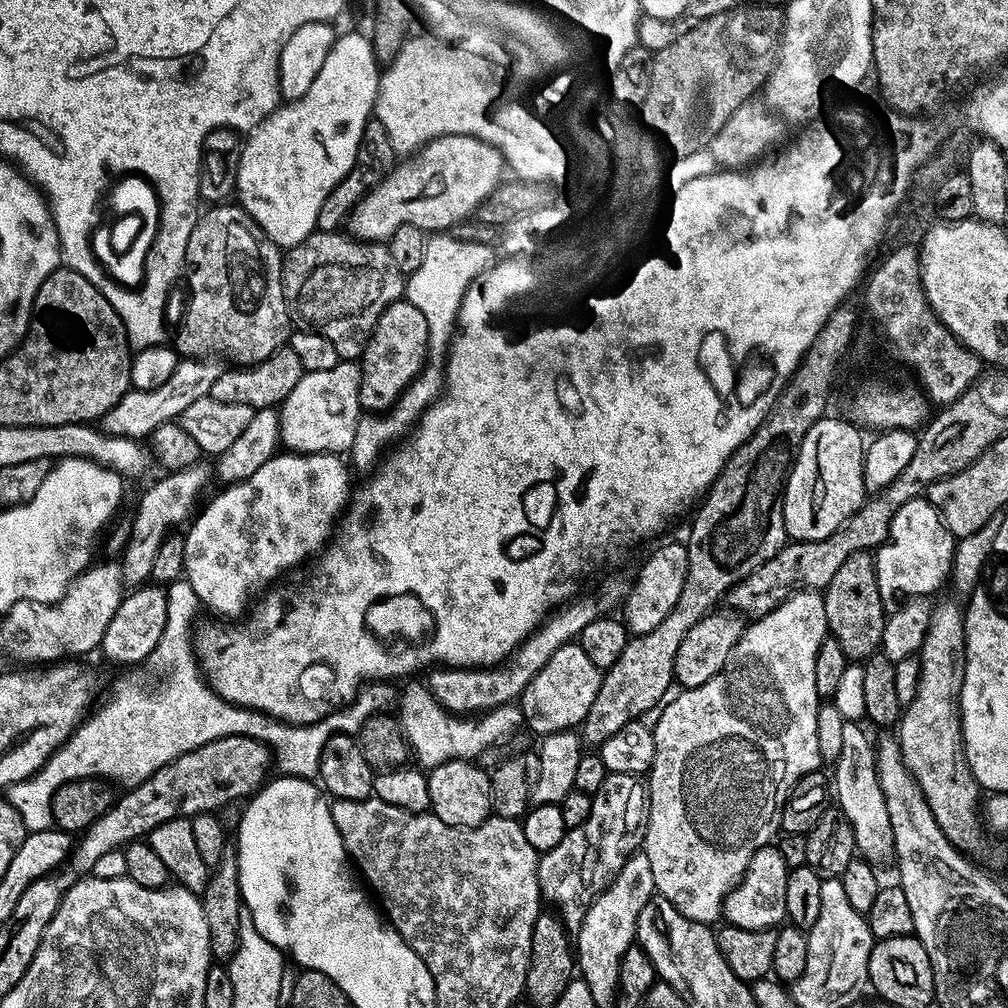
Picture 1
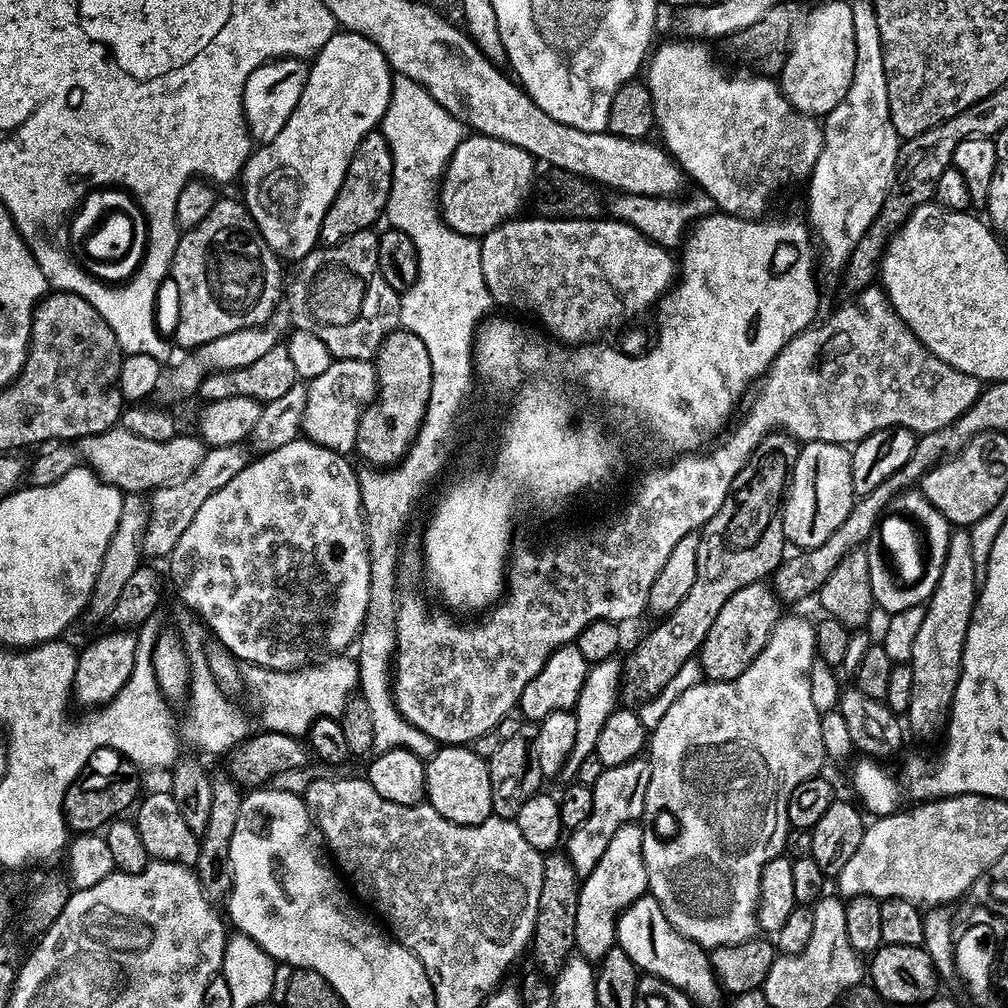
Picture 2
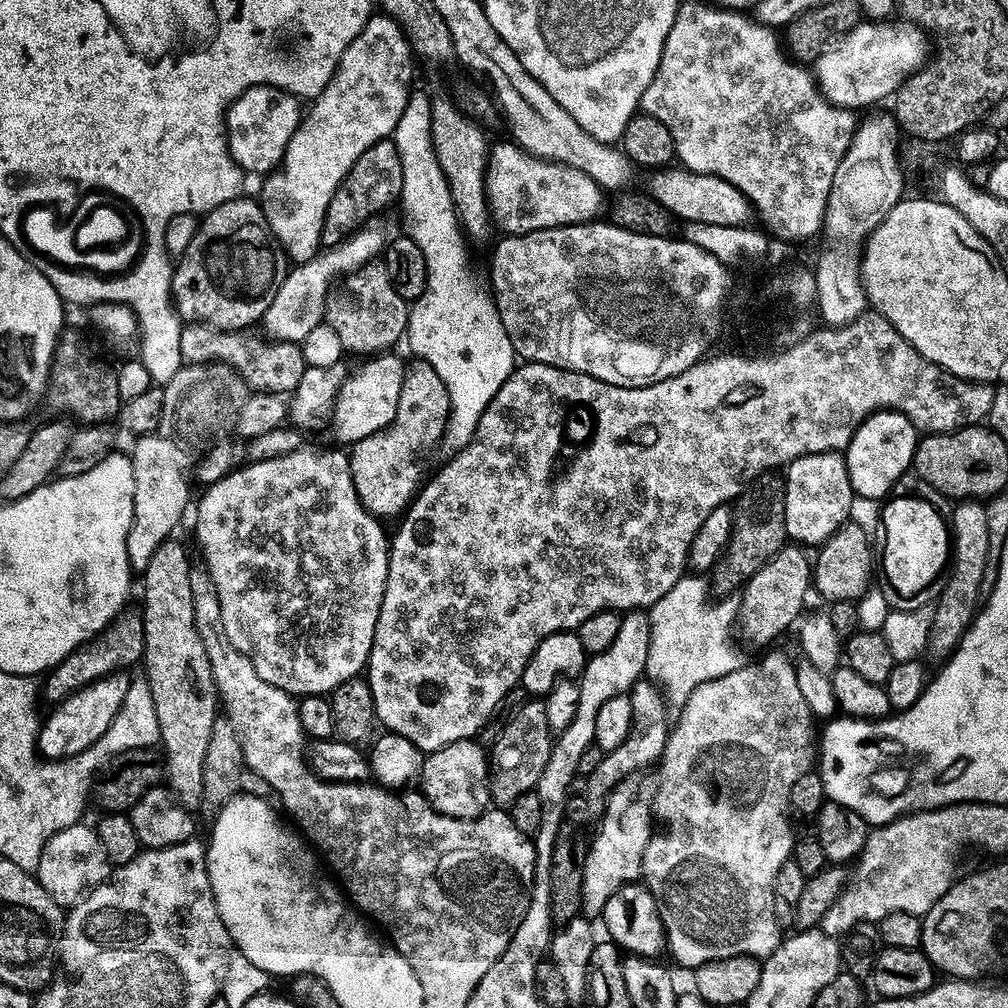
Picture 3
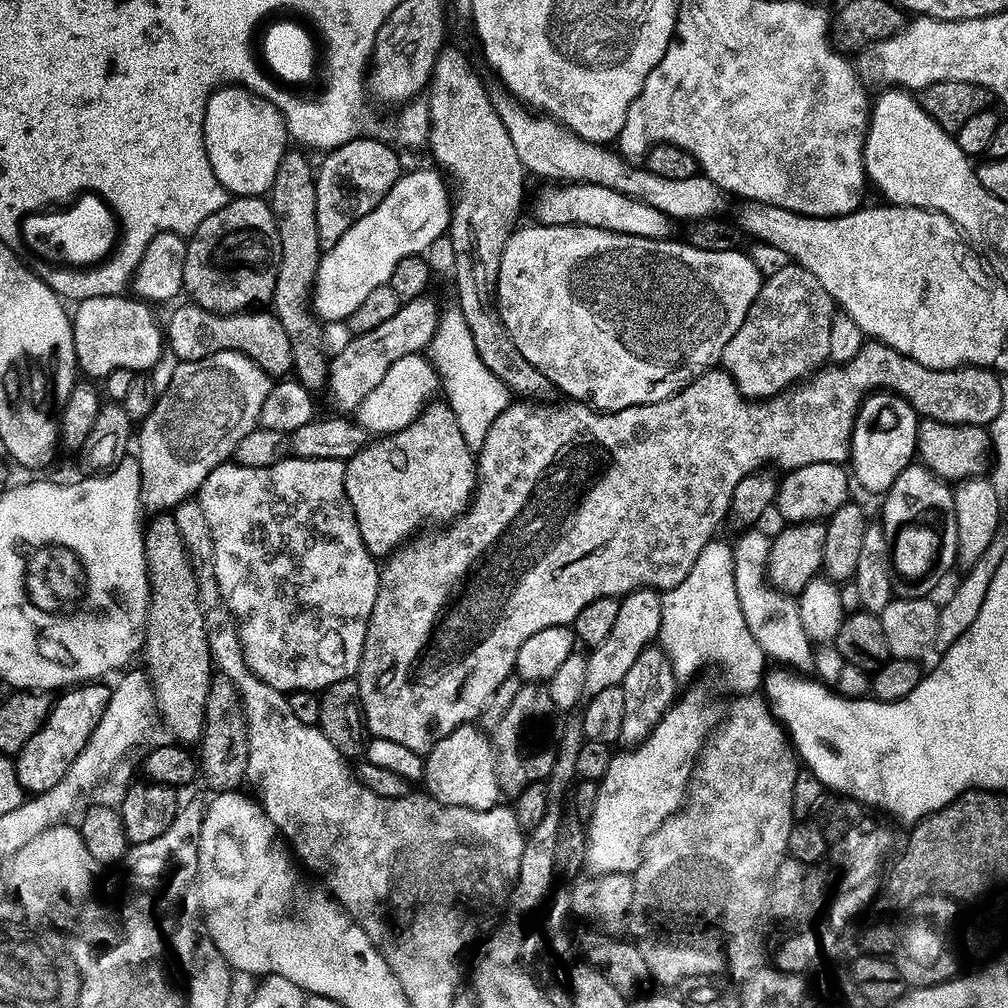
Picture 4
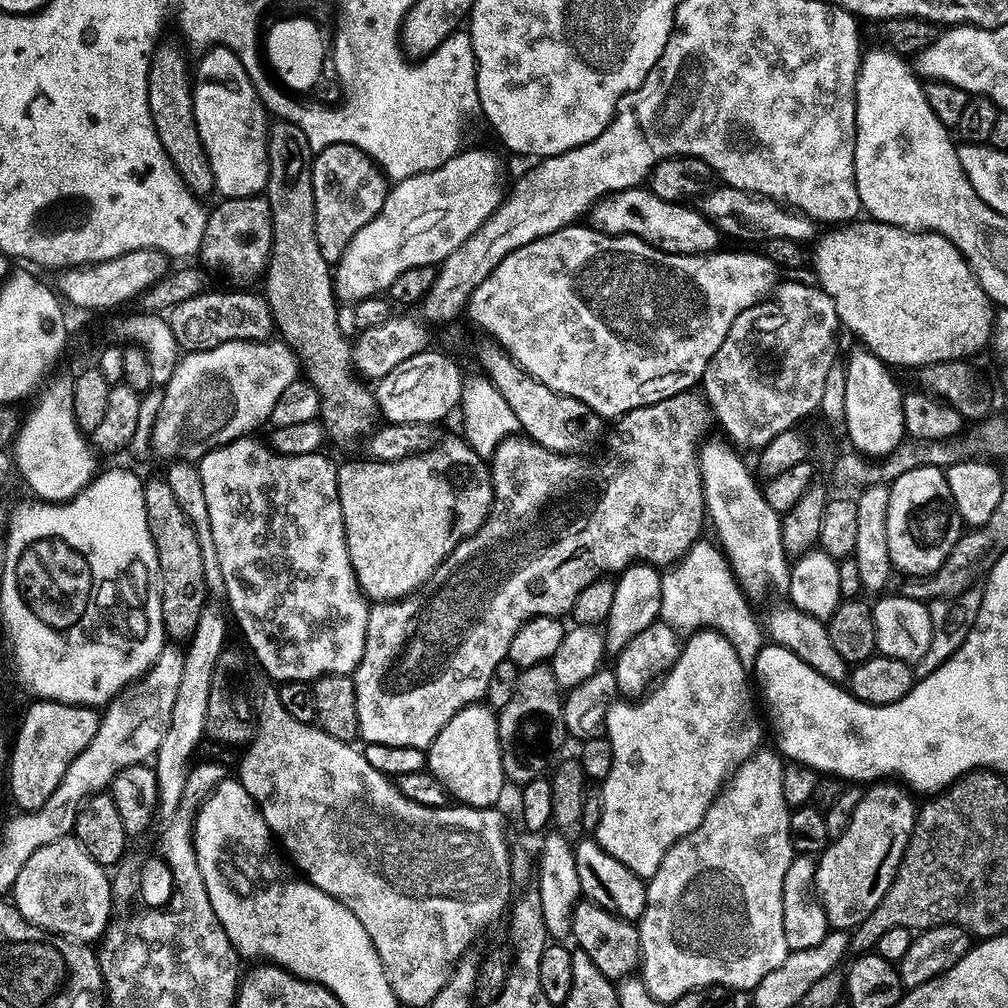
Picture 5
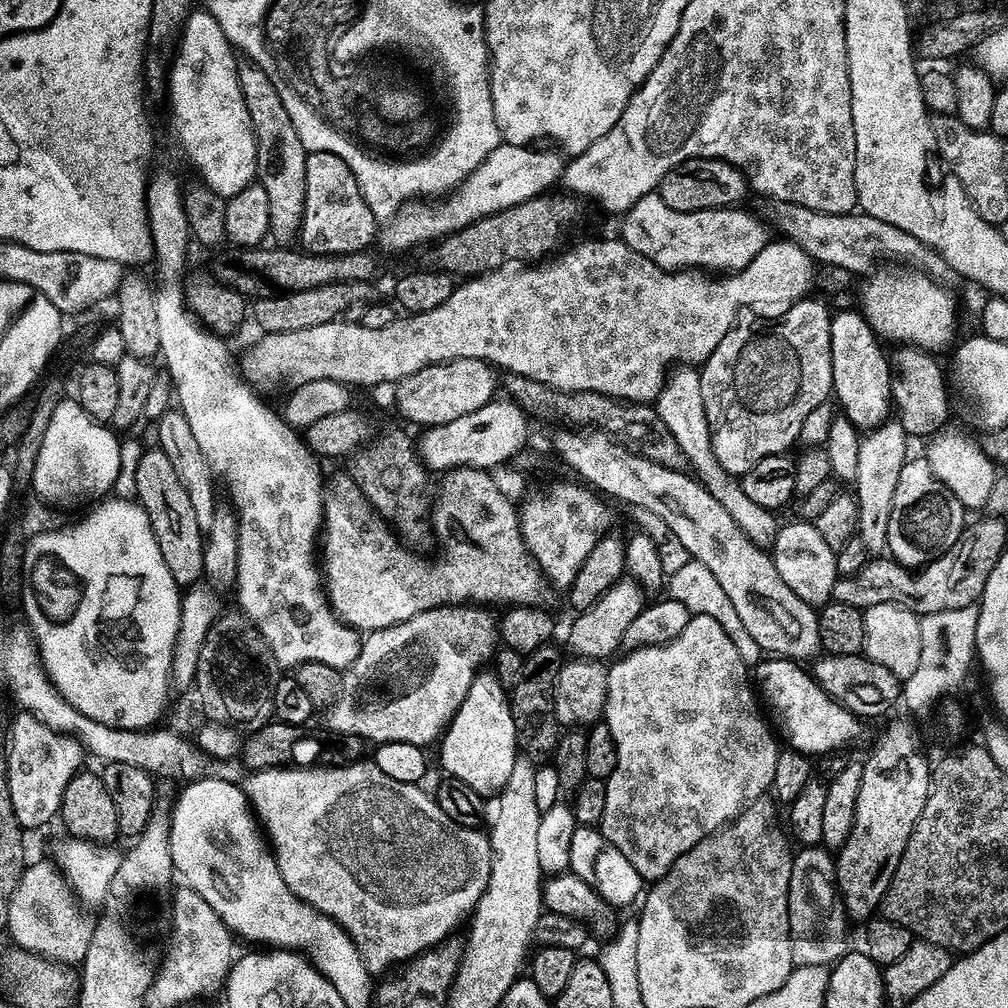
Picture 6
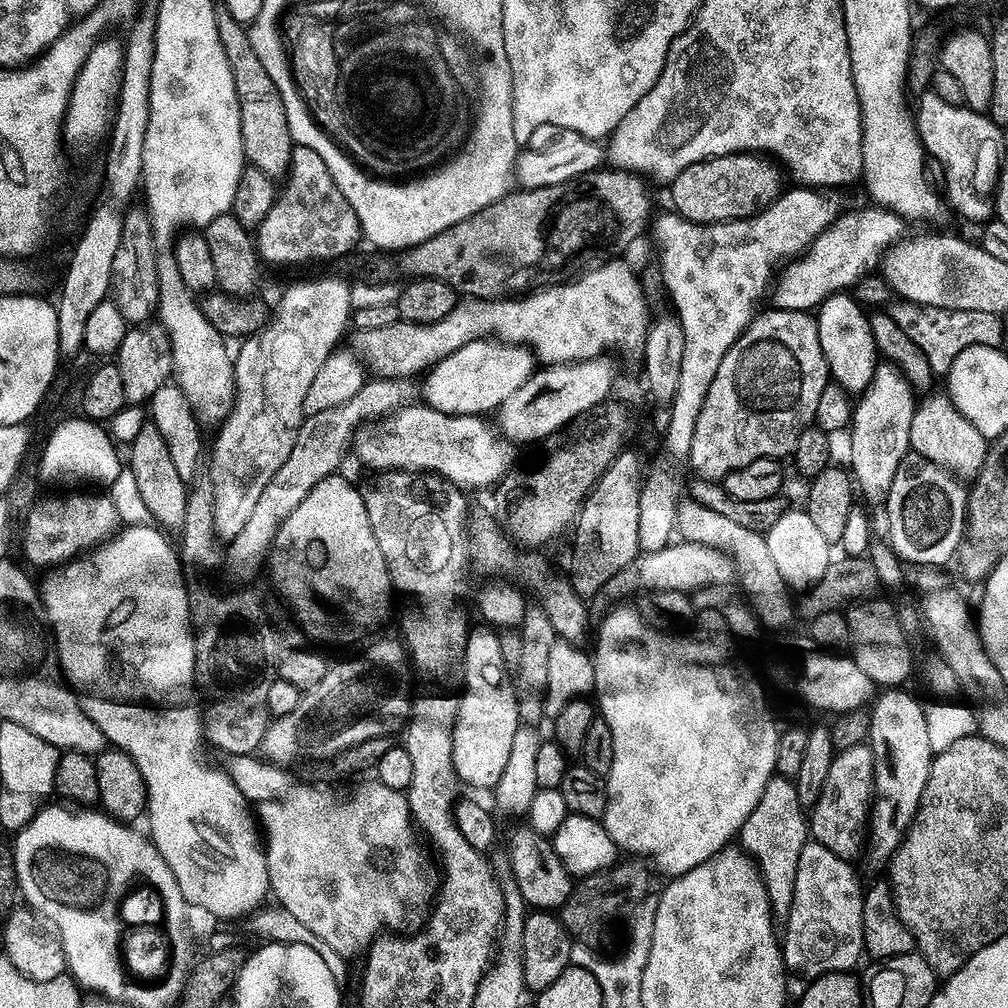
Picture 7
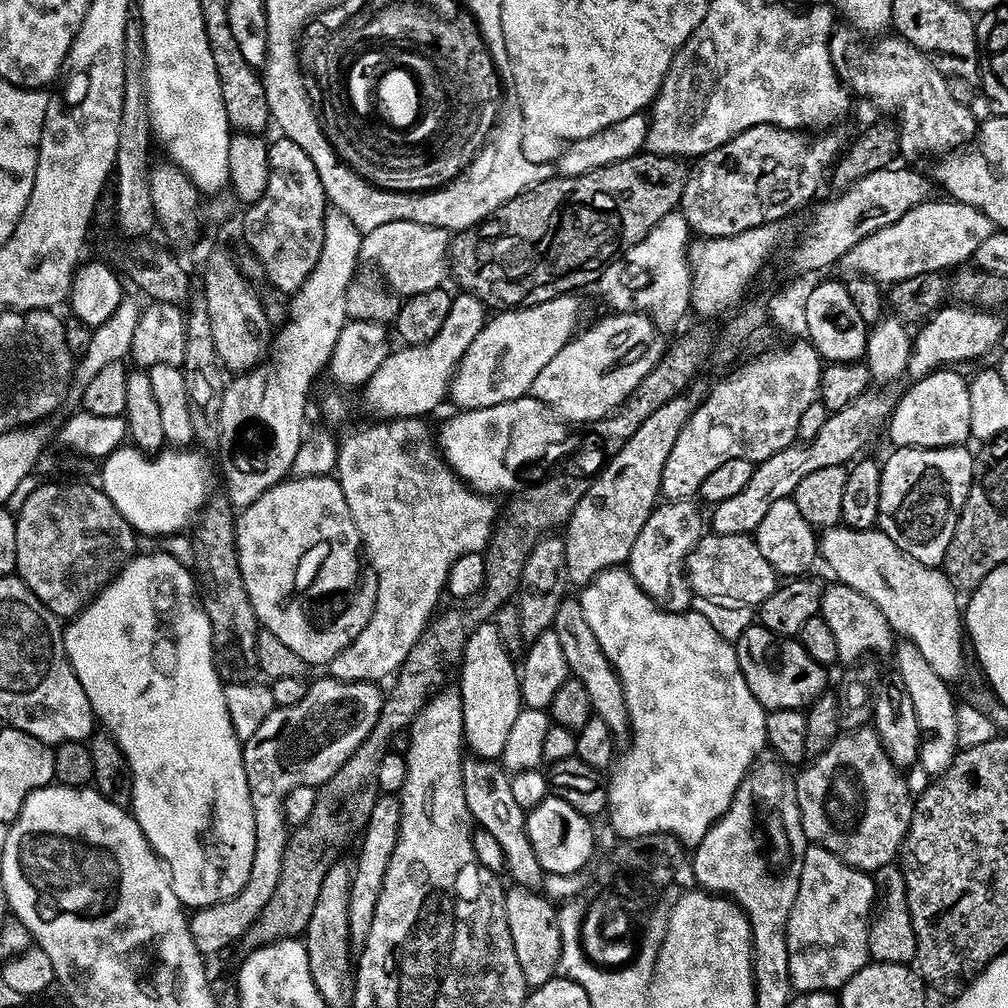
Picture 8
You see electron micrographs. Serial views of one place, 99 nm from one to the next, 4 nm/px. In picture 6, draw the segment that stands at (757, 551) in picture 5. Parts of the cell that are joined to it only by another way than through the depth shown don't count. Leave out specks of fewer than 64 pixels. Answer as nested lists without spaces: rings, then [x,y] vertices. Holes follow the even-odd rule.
[[[692,366],[673,367],[670,375],[665,379],[664,388],[654,401],[654,409],[659,423],[661,425],[664,423],[668,427],[667,435],[672,436],[677,446],[681,448],[691,471],[695,473],[704,488],[722,504],[723,509],[729,511],[731,518],[734,518],[734,522],[745,532],[746,537],[761,546],[771,545],[776,538],[777,513],[773,509],[758,506],[758,502],[752,501],[746,494],[746,490],[742,490],[739,479],[724,469],[714,454],[712,435],[708,429],[708,419],[702,402],[699,371]]]

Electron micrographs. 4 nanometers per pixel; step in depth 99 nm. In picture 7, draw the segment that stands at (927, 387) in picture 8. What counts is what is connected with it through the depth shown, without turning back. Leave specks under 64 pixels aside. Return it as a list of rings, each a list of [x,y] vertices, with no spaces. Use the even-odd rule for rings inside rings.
[[[928,394],[916,405],[916,413],[910,422],[910,449],[920,456],[925,456],[939,468],[946,468],[957,477],[979,477],[980,468],[988,453],[989,441],[956,409],[947,394],[932,396]]]

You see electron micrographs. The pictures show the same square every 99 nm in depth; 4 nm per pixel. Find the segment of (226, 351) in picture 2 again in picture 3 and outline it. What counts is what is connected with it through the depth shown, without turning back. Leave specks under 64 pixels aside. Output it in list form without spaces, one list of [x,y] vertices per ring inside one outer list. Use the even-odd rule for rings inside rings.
[[[365,226],[359,232],[353,232],[347,240],[343,240],[341,244],[321,251],[315,258],[308,260],[305,264],[296,264],[293,272],[283,277],[278,286],[278,290],[274,294],[274,302],[270,302],[270,306],[266,310],[262,321],[263,331],[267,333],[272,340],[285,340],[291,344],[300,344],[306,338],[306,334],[310,334],[310,330],[314,330],[314,326],[322,323],[326,316],[326,309],[330,303],[328,297],[328,287],[332,284],[335,276],[341,278],[347,277],[356,271],[357,268],[363,268],[373,258],[379,257],[386,247],[386,239],[384,240],[384,232],[380,228],[372,228],[373,226]]]

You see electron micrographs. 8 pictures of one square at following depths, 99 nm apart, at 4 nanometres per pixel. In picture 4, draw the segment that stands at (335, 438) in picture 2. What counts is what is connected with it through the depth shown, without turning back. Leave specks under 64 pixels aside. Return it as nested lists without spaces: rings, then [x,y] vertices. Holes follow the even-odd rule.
[[[420,354],[398,358],[398,362],[394,362],[394,366],[386,370],[386,378],[382,378],[382,382],[378,382],[378,386],[374,386],[374,390],[370,390],[366,398],[362,398],[362,402],[356,407],[354,419],[369,434],[397,432],[410,426],[410,422],[420,416],[424,405],[437,395],[439,388],[440,377],[436,375],[431,360]]]

